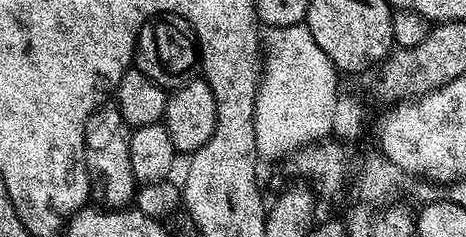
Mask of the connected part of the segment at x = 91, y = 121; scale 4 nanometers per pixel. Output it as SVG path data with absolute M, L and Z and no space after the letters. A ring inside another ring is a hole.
M115 105L100 107L86 121L84 130L84 163L93 184L100 186L103 206L108 209L128 209L137 198L138 184L134 169L130 169L130 128Z

